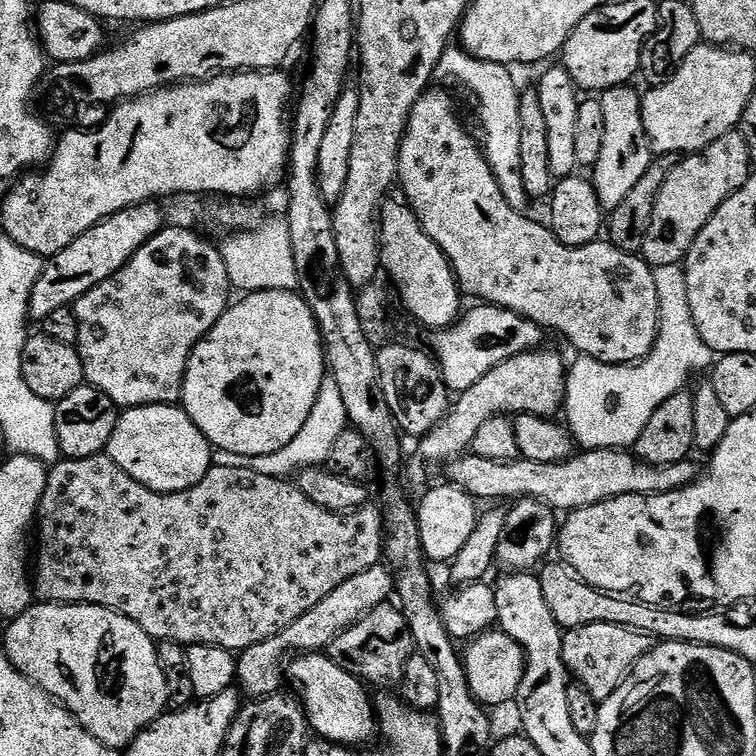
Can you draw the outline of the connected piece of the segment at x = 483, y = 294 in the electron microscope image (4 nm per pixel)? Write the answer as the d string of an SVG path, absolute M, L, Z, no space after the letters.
M429 90L418 98L414 110L408 119L408 128L404 131L404 137L400 143L400 157L398 158L398 168L396 170L398 177L398 188L401 188L403 199L408 207L414 210L422 230L438 242L438 246L446 254L450 266L456 275L456 281L460 283L461 293L477 296L477 301L485 304L496 304L499 308L510 310L530 322L534 322L539 328L547 330L549 333L557 332L560 336L565 336L570 343L577 349L579 355L589 356L598 362L607 364L635 364L644 360L652 353L652 347L656 342L656 335L660 329L660 303L658 302L658 286L654 286L654 270L639 255L624 252L620 248L613 246L611 242L597 242L571 248L562 242L553 234L551 227L547 223L539 224L536 220L531 220L531 215L514 210L510 202L502 194L502 186L498 186L498 180L490 170L488 160L485 158L481 145L464 129L464 124L460 121L460 116L456 113L456 104L444 92L435 92Z

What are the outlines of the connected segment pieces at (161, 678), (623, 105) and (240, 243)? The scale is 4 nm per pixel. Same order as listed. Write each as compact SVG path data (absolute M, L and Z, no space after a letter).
M36 602L20 616L11 617L9 624L12 625L4 632L2 651L10 658L12 665L15 666L23 676L30 678L30 682L37 684L39 688L41 688L47 696L52 697L57 704L64 705L64 709L66 709L91 736L98 738L98 742L102 742L106 746L117 750L127 749L128 745L134 742L136 735L150 727L159 716L164 715L168 708L166 674L158 662L158 654L156 653L157 641L153 640L151 636L148 636L146 630L142 630L142 626L138 626L130 618L126 618L117 612L111 612L109 608L94 606L93 604L53 604L51 602Z
M632 86L611 88L599 93L602 106L602 123L606 125L602 133L602 150L598 154L598 162L591 169L590 179L598 194L598 202L606 209L617 208L630 194L630 189L646 174L651 166L654 153L648 141L646 126L642 122L642 96Z
M283 215L272 216L269 220L243 230L233 231L218 247L222 262L226 262L228 283L237 293L261 292L262 290L286 290L295 292L299 289L298 270L294 270L294 258L290 250L290 226Z

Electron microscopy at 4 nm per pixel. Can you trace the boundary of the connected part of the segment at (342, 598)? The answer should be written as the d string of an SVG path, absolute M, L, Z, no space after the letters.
M383 563L370 566L370 570L362 570L362 574L354 574L354 578L346 578L346 582L338 586L338 590L330 590L330 594L326 594L326 598L322 598L318 606L310 606L310 610L306 610L302 618L286 626L286 630L282 630L274 638L266 638L266 642L258 642L245 648L236 656L236 684L239 691L249 701L277 695L286 680L286 661L289 657L293 654L323 653L335 636L361 620L370 610L385 603L393 592L393 573Z

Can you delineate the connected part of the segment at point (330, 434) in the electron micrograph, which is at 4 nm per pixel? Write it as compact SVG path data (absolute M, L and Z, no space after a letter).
M331 374L325 375L322 386L318 390L318 398L310 410L310 418L302 422L302 430L292 439L286 447L274 454L265 456L247 456L246 454L230 454L229 452L213 451L212 466L234 466L235 468L249 468L258 474L267 476L287 477L287 472L298 474L303 468L318 468L327 465L330 450L334 447L338 434L342 434L349 427L346 406L342 402L342 394L338 391L338 382L334 382Z

